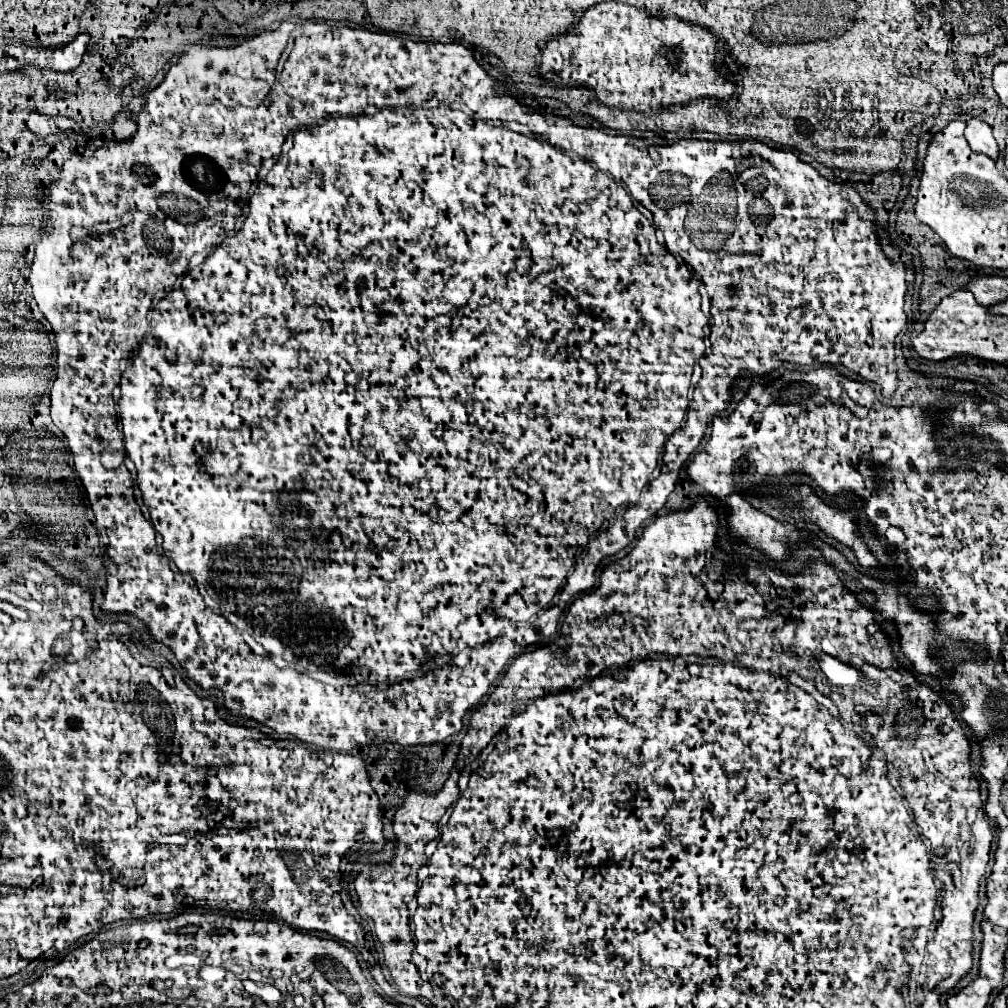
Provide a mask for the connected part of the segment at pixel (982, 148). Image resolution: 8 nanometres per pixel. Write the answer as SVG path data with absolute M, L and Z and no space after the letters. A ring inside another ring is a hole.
M969 119L965 127L965 137L969 141L969 147L977 153L983 153L991 159L997 159L997 141L991 133L991 127L981 119Z

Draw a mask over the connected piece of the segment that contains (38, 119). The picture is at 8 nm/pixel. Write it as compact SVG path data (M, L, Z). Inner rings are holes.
M37 111L31 113L31 117L27 121L27 129L33 131L37 137L47 137L47 135L59 131L55 117L47 117L47 115L41 115Z

